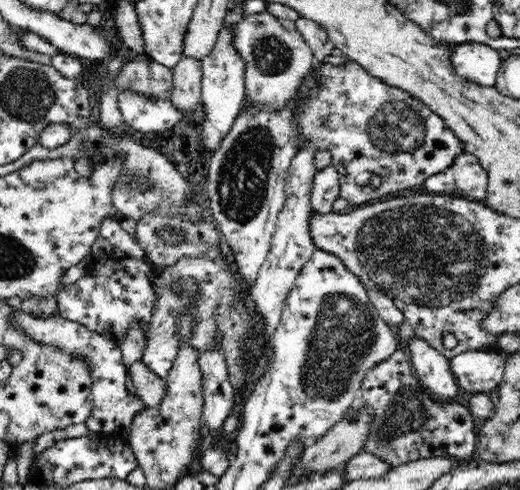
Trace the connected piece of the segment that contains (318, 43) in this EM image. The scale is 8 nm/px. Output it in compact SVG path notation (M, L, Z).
M300 18L295 21L295 24L297 31L301 33L307 45L312 49L315 59L334 66L350 60L347 55L335 46L327 33L317 23Z

